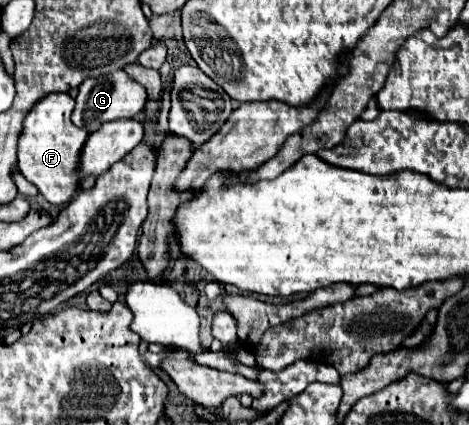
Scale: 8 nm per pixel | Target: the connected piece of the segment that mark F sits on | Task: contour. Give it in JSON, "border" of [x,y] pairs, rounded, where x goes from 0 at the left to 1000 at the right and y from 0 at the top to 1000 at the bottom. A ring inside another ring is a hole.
{"border":[[[113,219],[87,233],[53,275],[53,304],[41,322],[41,398],[49,416],[70,431],[83,454],[113,482],[139,482],[168,445],[164,393],[173,351],[190,313],[151,289],[160,238],[143,219]]]}

